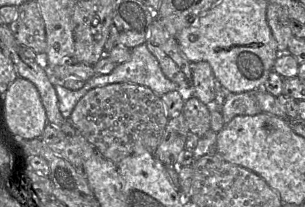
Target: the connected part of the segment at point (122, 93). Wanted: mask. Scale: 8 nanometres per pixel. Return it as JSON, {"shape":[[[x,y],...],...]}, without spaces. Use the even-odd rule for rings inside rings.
{"shape":[[[115,83],[87,92],[75,105],[69,121],[103,157],[118,164],[131,155],[154,154],[169,118],[161,96],[148,87]]]}

